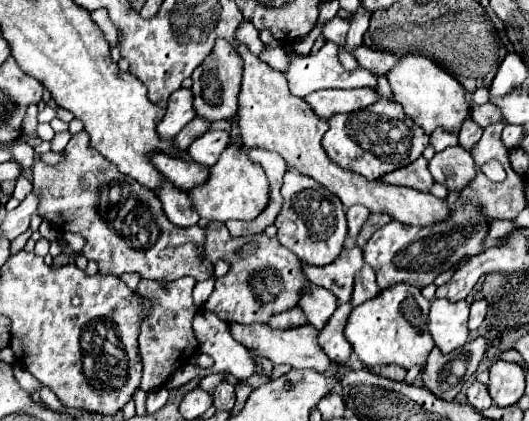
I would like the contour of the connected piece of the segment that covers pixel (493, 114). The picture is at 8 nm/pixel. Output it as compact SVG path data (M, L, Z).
M472 103L472 105L470 105L470 119L476 121L480 127L488 127L490 123L502 121L498 109L496 109L492 103L486 103L486 105L476 105L476 103Z

